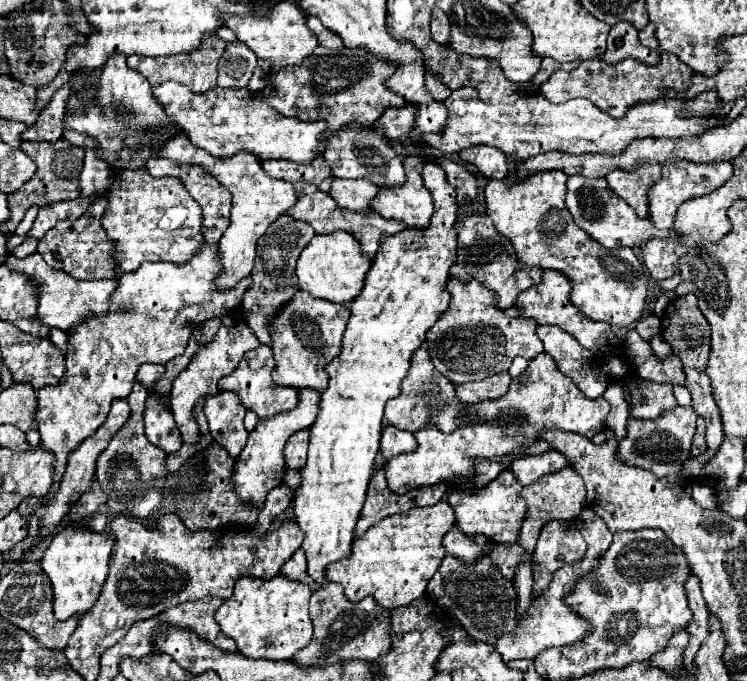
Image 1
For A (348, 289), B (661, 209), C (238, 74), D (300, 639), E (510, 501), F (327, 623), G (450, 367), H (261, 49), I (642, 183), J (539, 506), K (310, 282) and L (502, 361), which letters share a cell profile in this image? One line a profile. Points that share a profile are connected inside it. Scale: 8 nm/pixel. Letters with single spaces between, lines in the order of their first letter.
A K
B
C
D
E
F
G L
H
I
J

